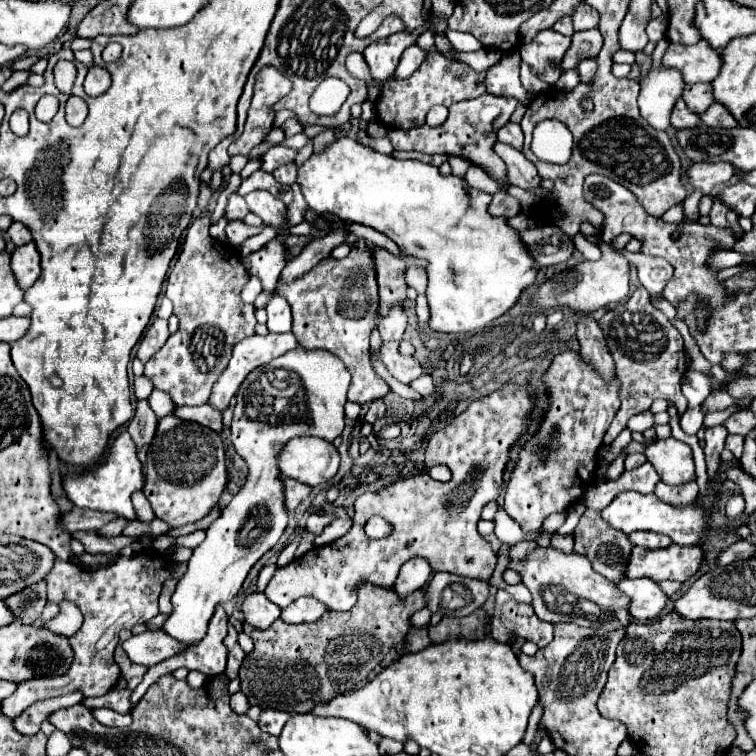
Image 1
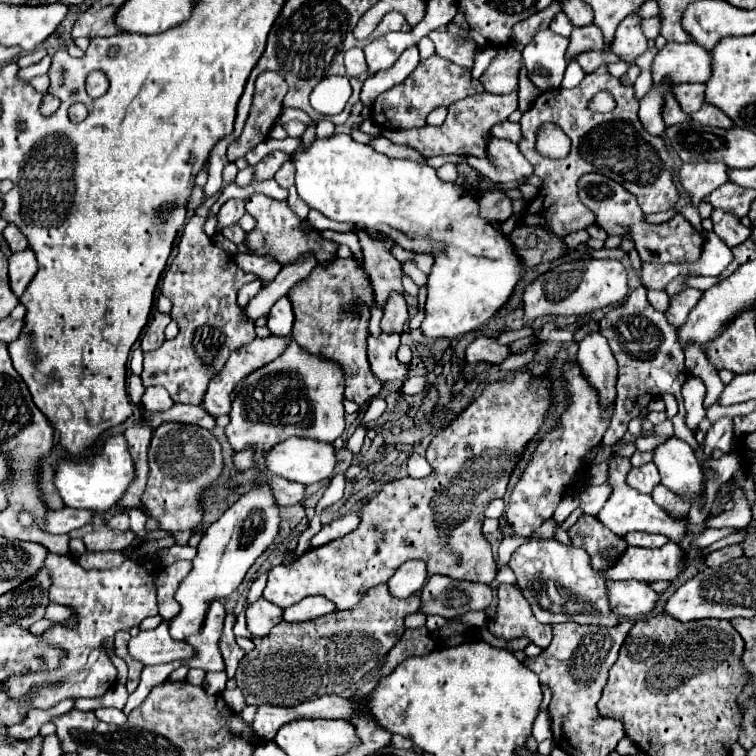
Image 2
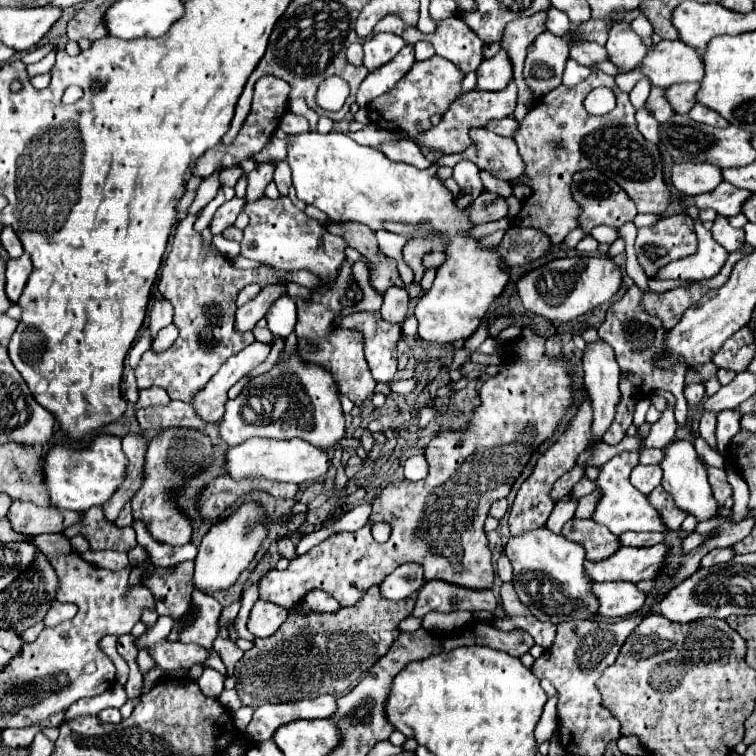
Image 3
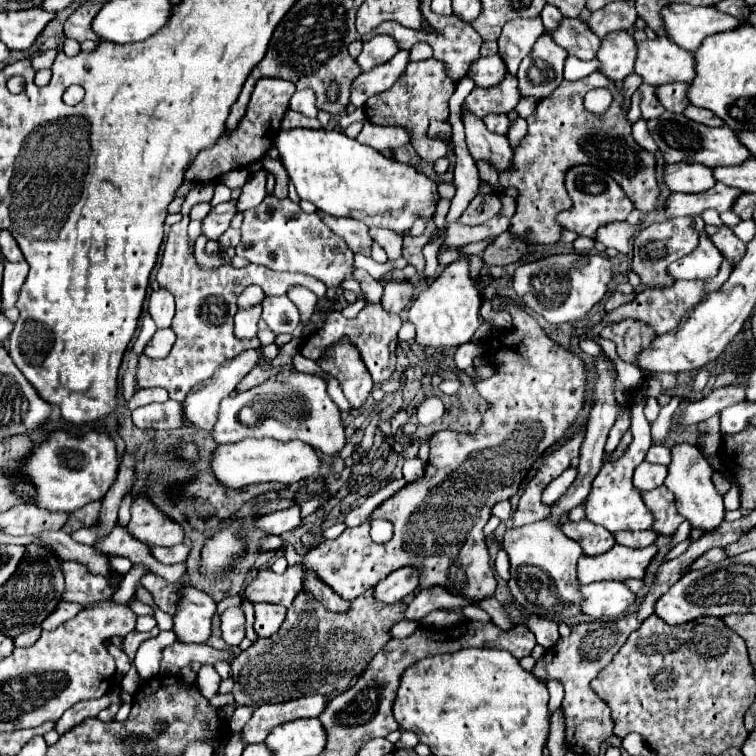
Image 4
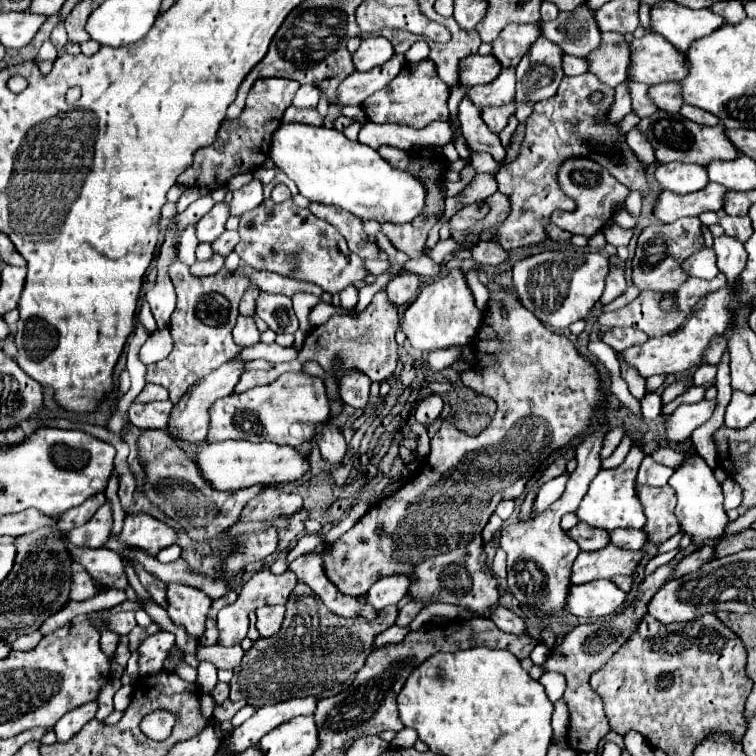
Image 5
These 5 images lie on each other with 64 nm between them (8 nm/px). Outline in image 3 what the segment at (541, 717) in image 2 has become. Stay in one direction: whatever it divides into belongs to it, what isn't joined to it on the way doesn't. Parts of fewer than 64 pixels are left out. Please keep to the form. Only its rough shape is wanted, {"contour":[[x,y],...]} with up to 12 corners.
{"contour":[[550,698],[536,724],[536,744],[556,732],[556,698]]}

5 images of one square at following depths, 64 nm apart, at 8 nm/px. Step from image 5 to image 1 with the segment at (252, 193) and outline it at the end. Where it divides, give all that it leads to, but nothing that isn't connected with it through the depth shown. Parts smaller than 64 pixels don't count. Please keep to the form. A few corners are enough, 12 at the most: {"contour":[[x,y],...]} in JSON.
{"contour":[[272,146],[262,158],[262,170],[294,162],[298,150]]}

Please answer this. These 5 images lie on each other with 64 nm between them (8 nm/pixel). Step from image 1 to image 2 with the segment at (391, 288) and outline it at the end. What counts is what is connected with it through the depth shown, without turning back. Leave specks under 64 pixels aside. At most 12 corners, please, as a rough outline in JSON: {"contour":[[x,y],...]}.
{"contour":[[360,232],[364,268],[376,304],[404,294],[402,264],[382,242]]}

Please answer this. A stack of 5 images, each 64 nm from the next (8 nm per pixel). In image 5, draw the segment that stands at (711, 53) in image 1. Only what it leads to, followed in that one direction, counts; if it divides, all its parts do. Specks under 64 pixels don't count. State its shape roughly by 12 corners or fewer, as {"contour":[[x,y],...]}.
{"contour":[[660,34],[630,42],[628,76],[648,86],[688,76],[686,54]]}

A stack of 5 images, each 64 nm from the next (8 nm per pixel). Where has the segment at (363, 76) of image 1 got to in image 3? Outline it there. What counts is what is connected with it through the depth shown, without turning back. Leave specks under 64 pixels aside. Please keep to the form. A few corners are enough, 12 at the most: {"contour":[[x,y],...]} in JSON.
{"contour":[[352,44],[346,52],[352,66],[362,66],[362,44]]}

